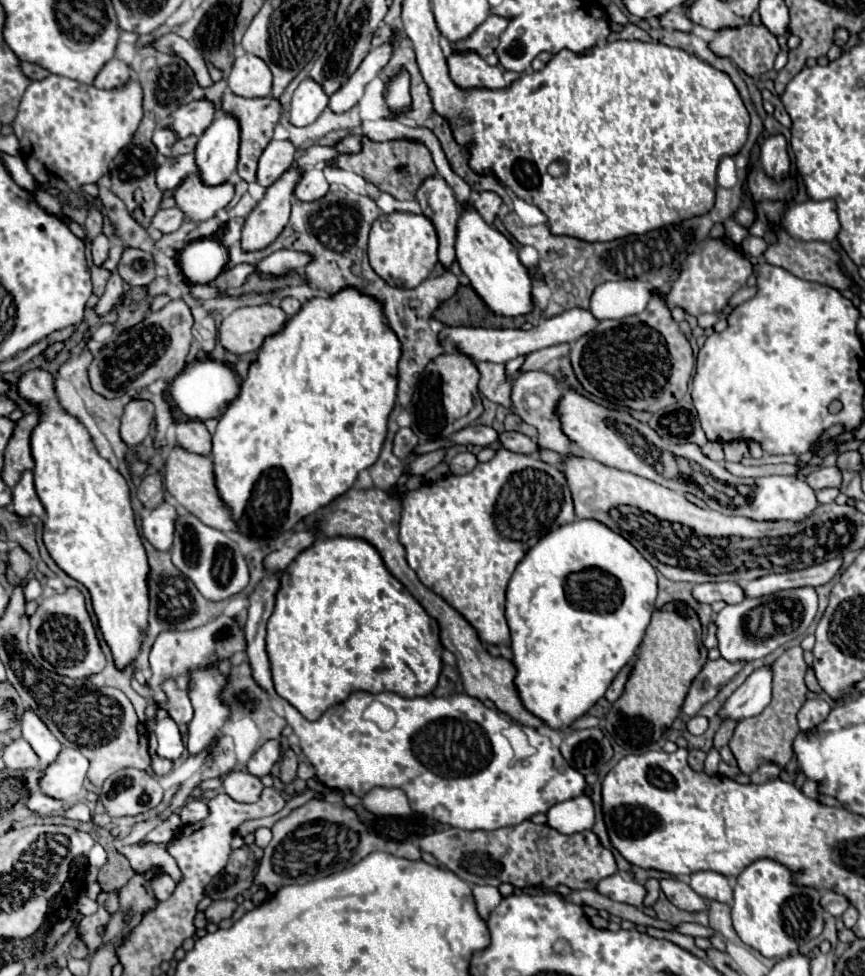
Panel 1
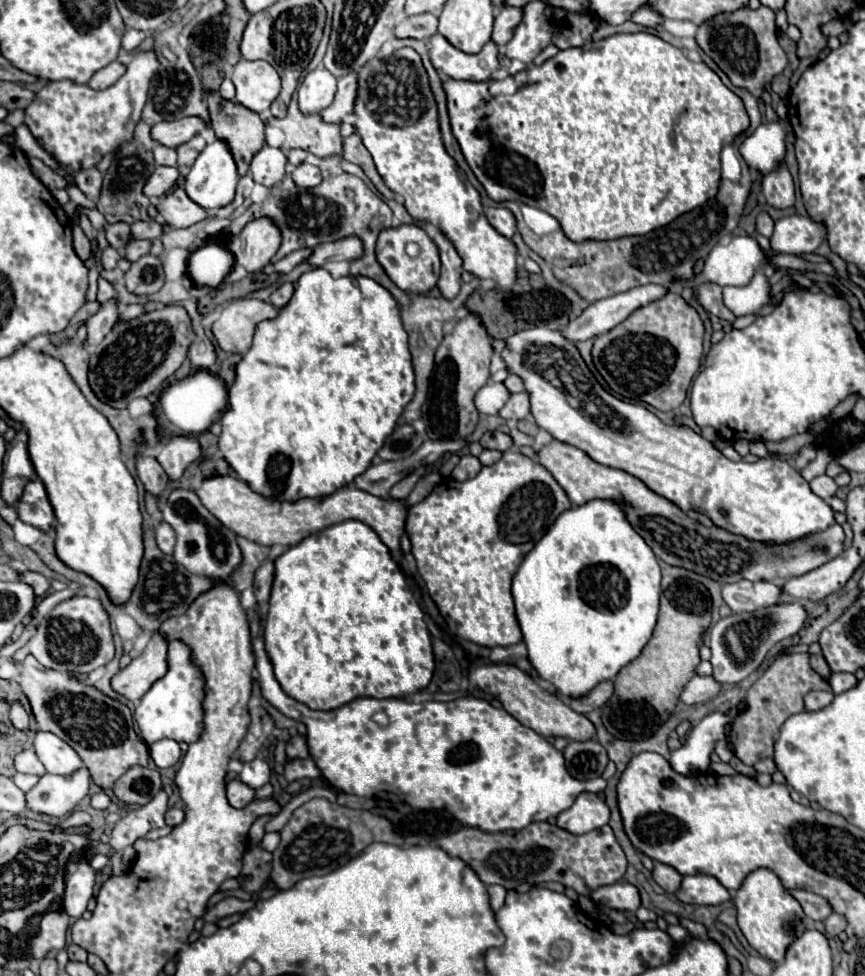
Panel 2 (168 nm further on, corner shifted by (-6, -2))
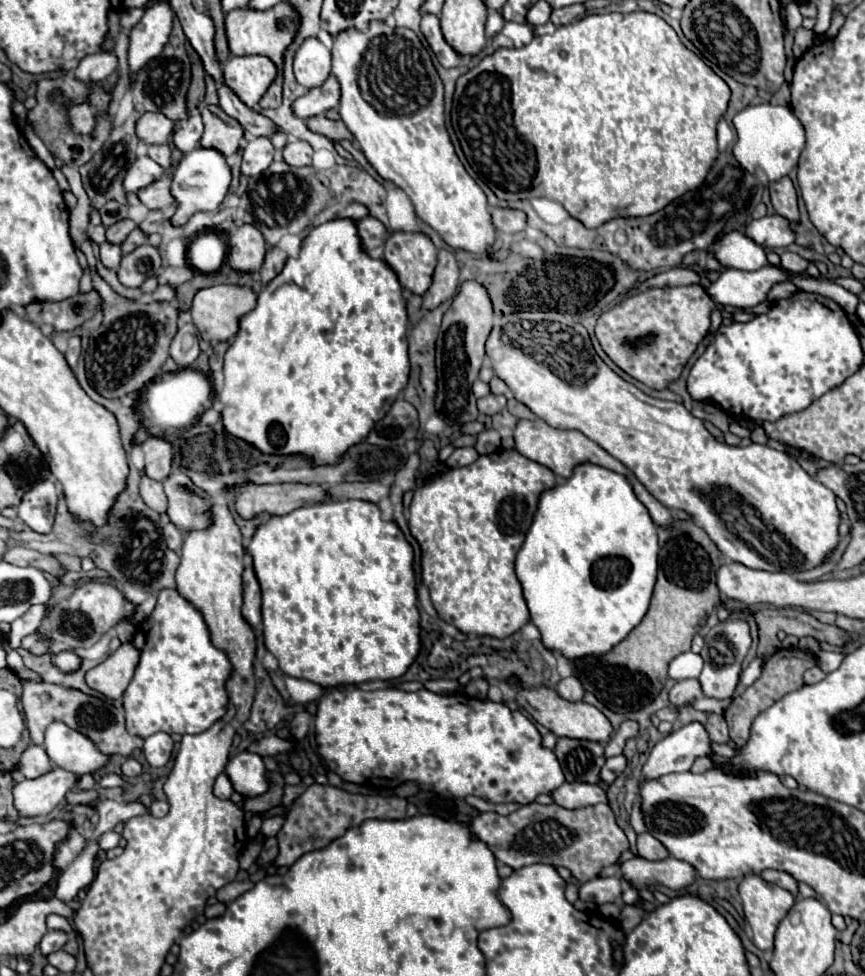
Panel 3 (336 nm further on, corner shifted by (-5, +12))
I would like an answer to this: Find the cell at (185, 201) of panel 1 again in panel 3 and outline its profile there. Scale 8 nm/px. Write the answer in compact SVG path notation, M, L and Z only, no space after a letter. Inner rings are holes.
M159 178L159 180L151 182L149 186L141 188L141 190L137 192L137 196L139 196L139 200L141 200L147 208L151 208L151 210L155 210L155 208L163 210L163 208L175 204L175 200L171 200L169 186L171 186L171 178Z

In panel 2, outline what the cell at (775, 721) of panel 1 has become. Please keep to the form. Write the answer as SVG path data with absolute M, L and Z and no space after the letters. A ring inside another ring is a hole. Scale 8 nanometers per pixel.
M792 652L780 654L774 664L754 682L746 696L746 710L738 714L732 732L730 744L734 754L748 766L754 766L758 760L774 756L774 740L780 732L780 726L794 714L804 710L804 696L812 690L830 690L828 682L822 680L808 662L808 652Z

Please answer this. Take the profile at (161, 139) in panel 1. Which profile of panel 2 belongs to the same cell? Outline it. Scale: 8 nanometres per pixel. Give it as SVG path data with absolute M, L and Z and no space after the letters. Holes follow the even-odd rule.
M158 144L154 148L154 160L156 164L166 164L166 166L176 166L176 150Z

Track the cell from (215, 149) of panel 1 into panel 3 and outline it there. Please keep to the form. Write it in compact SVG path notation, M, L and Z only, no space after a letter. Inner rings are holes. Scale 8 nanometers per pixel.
M195 148L189 154L183 156L179 162L173 182L171 182L171 196L175 200L175 214L171 216L173 226L183 226L187 220L197 214L197 212L207 212L207 210L217 210L217 206L223 202L227 190L231 184L231 170L221 156L221 152L215 150L205 150L205 148Z

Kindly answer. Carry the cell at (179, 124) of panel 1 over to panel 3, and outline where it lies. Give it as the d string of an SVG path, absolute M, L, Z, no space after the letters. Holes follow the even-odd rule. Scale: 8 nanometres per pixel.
M145 112L137 120L137 138L145 144L167 144L173 134L173 124L169 118L165 118L161 112Z

